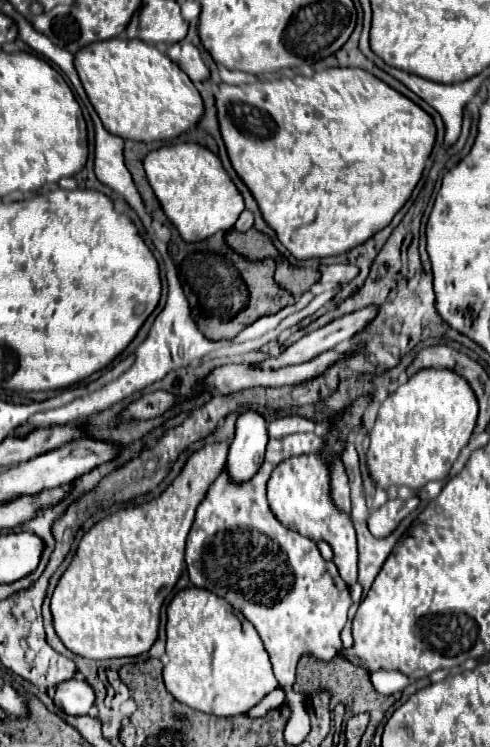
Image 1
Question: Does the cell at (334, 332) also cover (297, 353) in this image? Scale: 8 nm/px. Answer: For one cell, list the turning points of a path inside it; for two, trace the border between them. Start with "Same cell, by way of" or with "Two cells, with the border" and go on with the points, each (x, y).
Same cell, by way of (316, 344)

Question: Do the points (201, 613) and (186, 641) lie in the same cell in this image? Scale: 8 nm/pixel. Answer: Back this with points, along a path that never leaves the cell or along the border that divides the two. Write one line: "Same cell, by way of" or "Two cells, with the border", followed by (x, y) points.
Same cell, by way of (195, 628)

